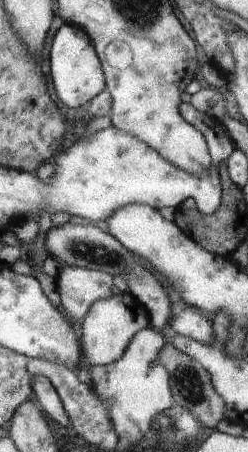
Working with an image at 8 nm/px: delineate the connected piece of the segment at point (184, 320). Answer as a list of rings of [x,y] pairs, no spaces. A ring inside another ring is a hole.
[[[184,309],[180,314],[172,315],[169,324],[177,334],[209,346],[215,341],[215,331],[211,317],[196,309]]]

